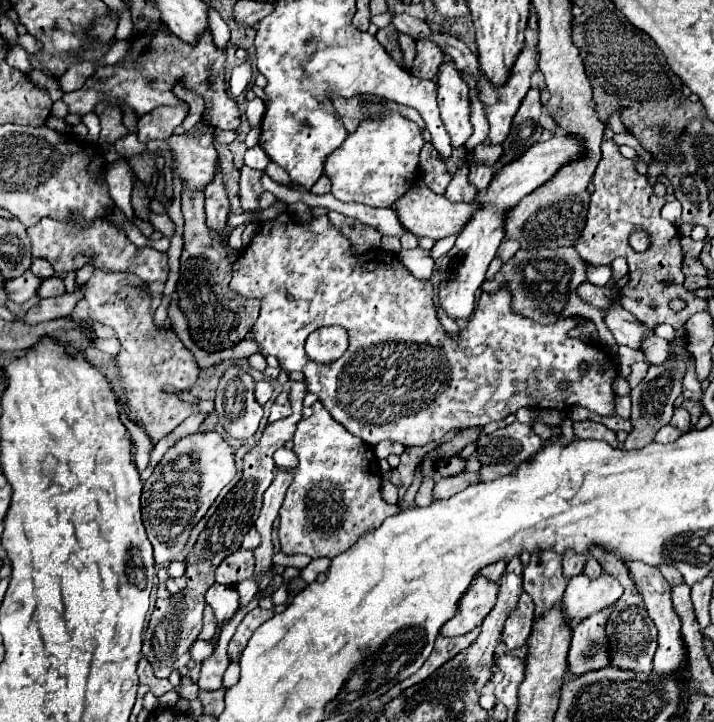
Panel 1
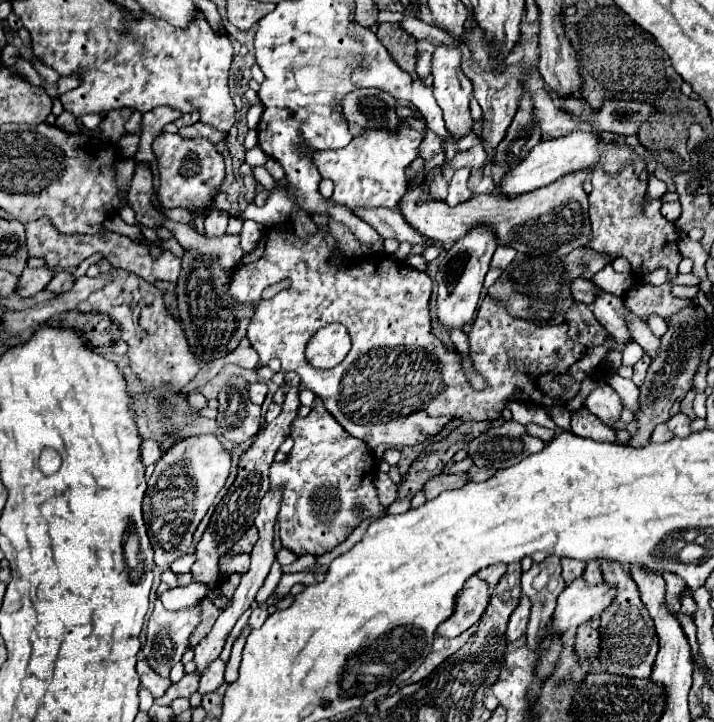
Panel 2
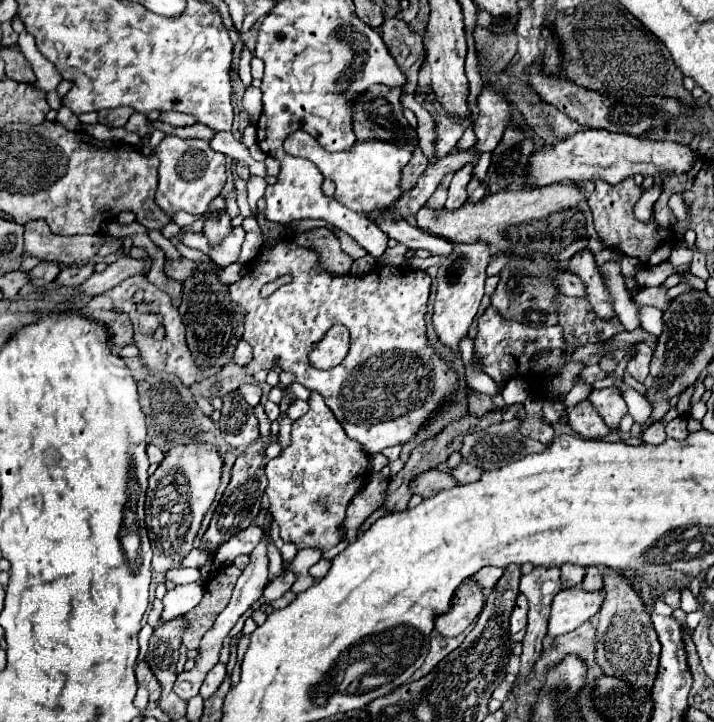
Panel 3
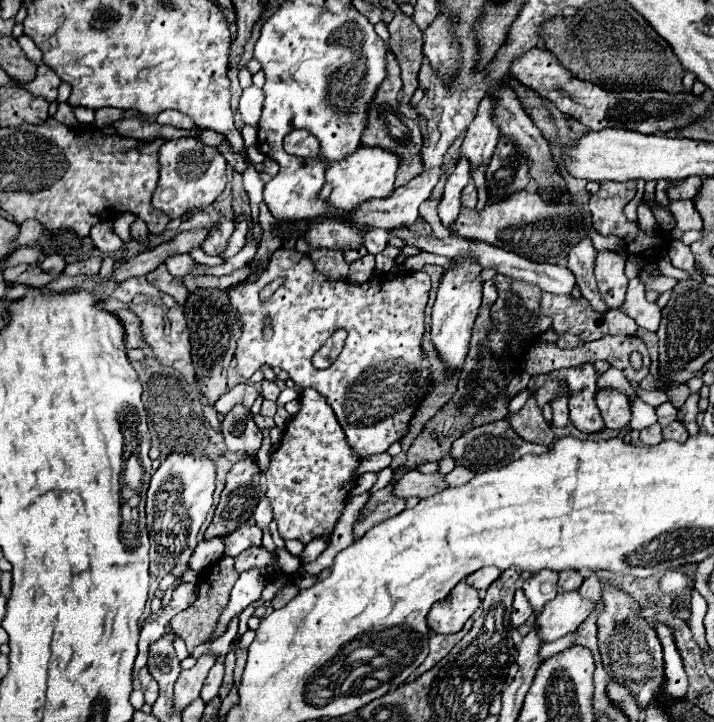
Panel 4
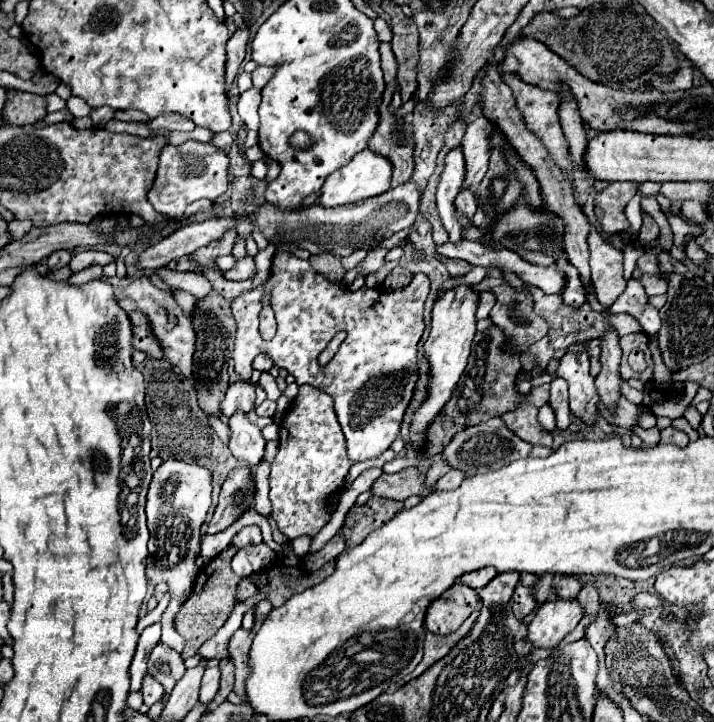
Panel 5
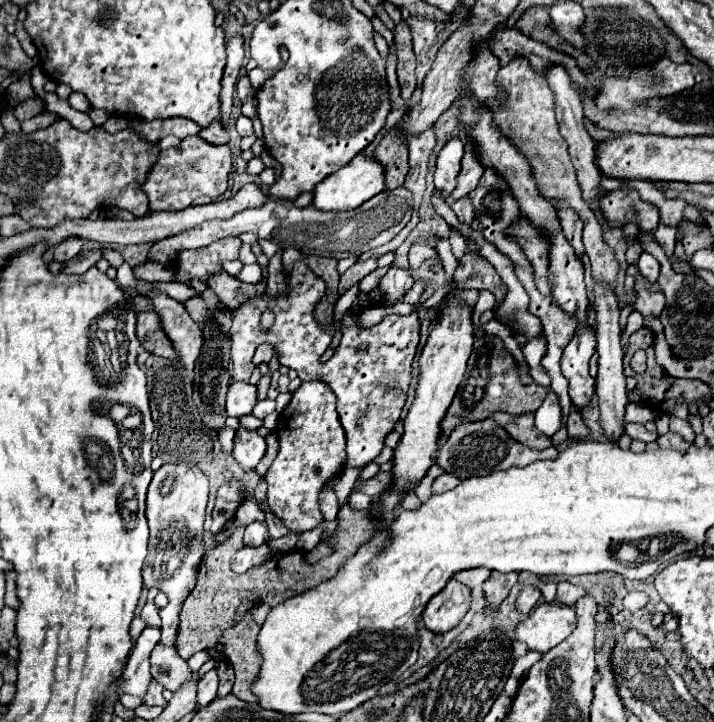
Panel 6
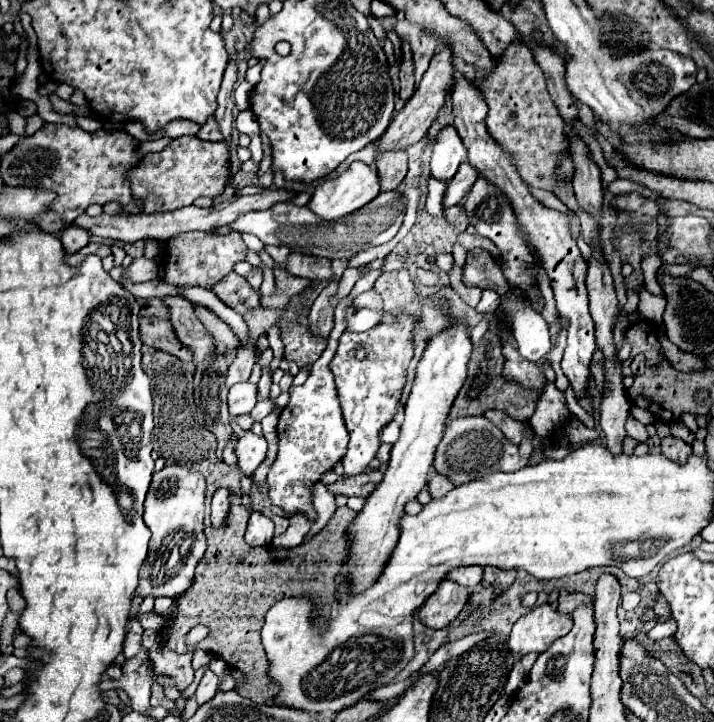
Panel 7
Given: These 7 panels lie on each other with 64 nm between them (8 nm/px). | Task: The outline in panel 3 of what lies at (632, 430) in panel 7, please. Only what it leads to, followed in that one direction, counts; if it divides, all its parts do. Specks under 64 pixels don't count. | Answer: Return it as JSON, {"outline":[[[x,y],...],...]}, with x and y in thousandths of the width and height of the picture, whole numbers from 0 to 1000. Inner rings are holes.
{"outline":[[[916,584],[916,587],[910,587],[908,593],[902,593],[896,609],[905,612],[905,615],[924,615],[924,612],[930,612],[930,609],[933,609],[930,587],[927,587],[927,584]]]}

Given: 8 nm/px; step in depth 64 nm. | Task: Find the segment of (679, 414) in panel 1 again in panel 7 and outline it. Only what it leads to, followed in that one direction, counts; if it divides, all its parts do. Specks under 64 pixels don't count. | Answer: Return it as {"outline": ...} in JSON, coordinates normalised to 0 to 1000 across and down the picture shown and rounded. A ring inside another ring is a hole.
{"outline":[[[927,607],[927,629],[944,637],[947,643],[961,643],[961,637],[969,632],[969,618],[950,609],[950,607]]]}

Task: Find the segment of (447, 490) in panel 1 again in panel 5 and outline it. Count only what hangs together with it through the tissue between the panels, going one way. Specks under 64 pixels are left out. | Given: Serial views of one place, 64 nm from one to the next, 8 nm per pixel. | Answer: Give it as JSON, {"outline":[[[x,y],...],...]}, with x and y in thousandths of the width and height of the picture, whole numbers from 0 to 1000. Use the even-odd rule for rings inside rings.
{"outline":[[[569,648],[557,657],[535,657],[518,676],[524,687],[538,687],[549,693],[569,693],[571,687],[599,687],[608,676],[594,676],[594,657],[583,648]]]}

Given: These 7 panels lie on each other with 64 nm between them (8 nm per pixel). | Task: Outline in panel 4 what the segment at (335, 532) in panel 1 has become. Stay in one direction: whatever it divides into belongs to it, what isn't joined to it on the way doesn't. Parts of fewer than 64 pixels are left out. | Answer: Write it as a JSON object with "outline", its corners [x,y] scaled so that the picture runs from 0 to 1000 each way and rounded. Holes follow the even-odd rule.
{"outline":[[[429,537],[429,540],[423,540],[417,557],[420,557],[420,568],[401,587],[395,612],[392,612],[389,623],[378,632],[378,651],[373,654],[373,665],[375,665],[373,687],[384,704],[384,720],[389,726],[392,742],[398,748],[415,745],[415,748],[423,748],[426,753],[431,753],[437,745],[462,740],[465,731],[471,729],[479,701],[482,701],[482,690],[499,670],[496,651],[504,643],[504,637],[493,629],[493,620],[485,612],[485,604],[465,571],[459,554],[454,548],[448,548],[448,543]]]}

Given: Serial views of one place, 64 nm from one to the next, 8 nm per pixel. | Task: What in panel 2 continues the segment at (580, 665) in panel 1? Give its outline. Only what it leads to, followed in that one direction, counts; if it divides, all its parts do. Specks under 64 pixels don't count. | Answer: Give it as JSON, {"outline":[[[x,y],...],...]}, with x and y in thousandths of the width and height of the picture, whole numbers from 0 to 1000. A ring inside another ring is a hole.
{"outline":[[[824,859],[821,864],[815,864],[807,875],[807,903],[812,909],[812,914],[835,911],[838,903],[838,859]]]}

